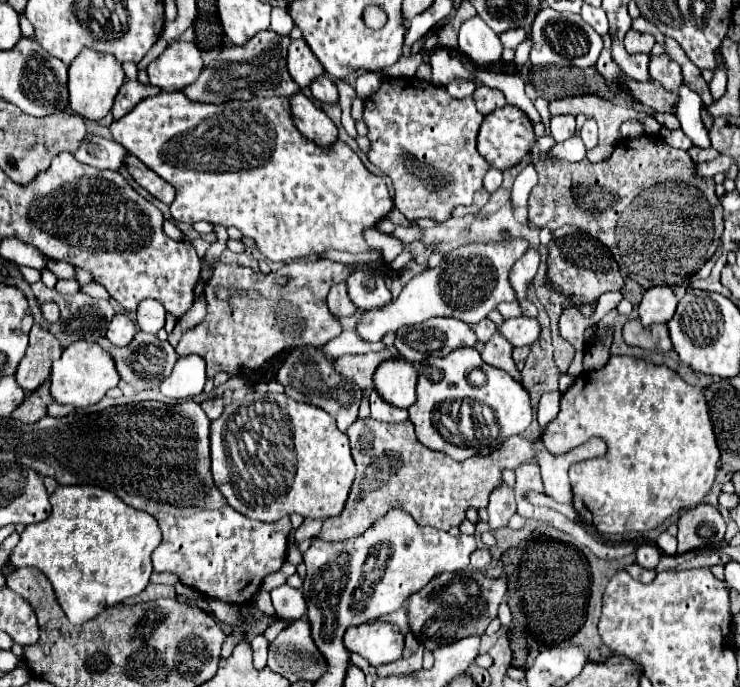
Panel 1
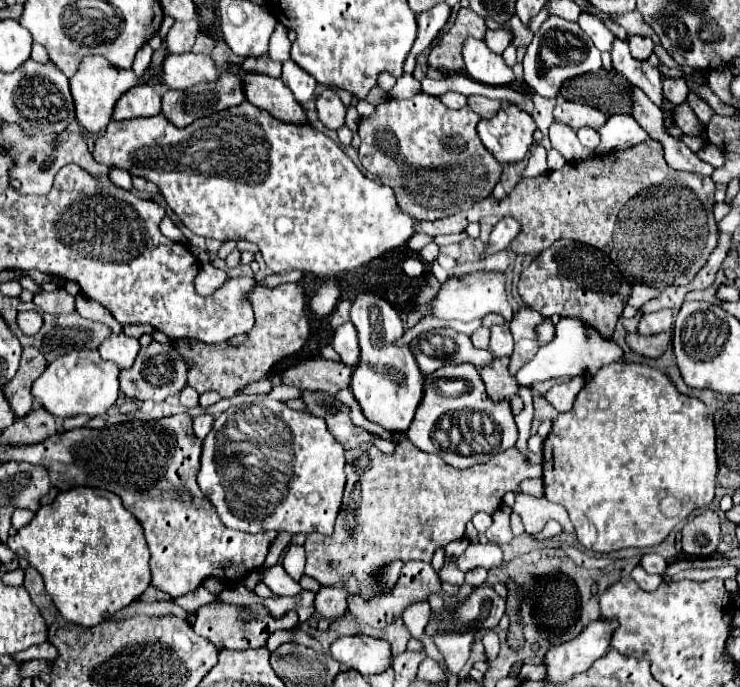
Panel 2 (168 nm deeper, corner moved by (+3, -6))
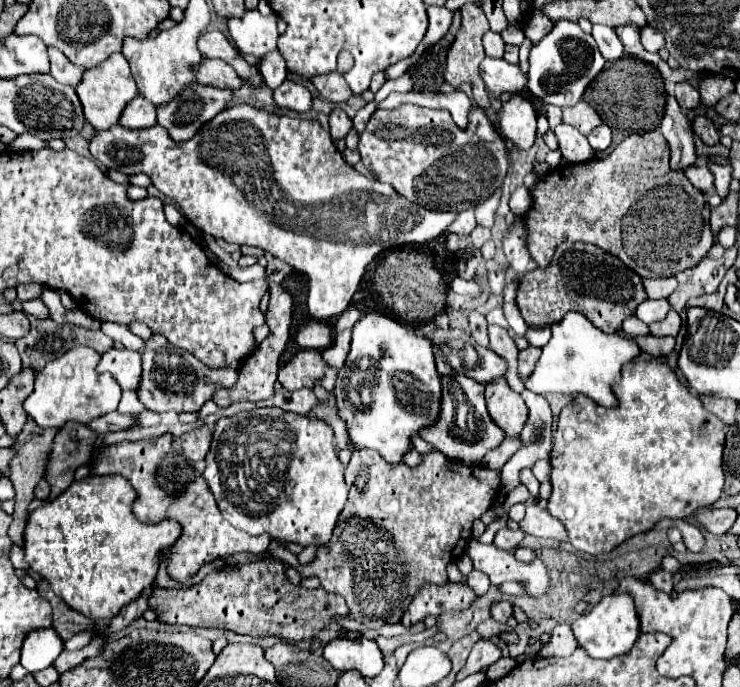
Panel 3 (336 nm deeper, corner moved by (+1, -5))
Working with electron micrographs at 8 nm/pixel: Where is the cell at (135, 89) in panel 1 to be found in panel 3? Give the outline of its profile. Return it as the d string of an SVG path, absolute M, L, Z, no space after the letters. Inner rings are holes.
M141 94L137 98L133 98L129 102L129 106L125 106L125 110L121 112L121 118L119 118L119 124L125 126L125 128L149 128L157 122L157 114L155 114L155 106L145 100Z

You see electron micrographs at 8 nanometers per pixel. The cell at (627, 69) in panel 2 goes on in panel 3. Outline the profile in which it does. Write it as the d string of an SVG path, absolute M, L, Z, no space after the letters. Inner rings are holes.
M667 94L665 116L661 120L661 132L671 146L671 166L673 170L685 170L697 162L695 146L691 138L691 126L687 116L681 112L675 96Z

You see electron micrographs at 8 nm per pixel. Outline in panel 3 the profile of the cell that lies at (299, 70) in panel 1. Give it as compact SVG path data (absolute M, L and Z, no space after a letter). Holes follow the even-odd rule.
M285 80L275 92L275 102L283 108L297 110L297 112L307 112L311 108L311 92L303 86L297 84L295 80Z

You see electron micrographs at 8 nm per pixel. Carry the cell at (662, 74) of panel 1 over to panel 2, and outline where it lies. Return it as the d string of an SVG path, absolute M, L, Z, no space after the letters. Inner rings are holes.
M665 79L663 93L665 93L667 101L671 101L673 105L681 105L687 101L687 95L689 95L687 81L685 79Z

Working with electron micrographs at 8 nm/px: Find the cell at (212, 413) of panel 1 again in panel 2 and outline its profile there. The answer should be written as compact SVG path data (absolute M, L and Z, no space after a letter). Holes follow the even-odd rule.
M209 413L199 415L199 417L193 419L193 433L195 433L195 437L201 439L201 441L203 441L205 435L211 431L211 427L213 427L213 417L211 417Z

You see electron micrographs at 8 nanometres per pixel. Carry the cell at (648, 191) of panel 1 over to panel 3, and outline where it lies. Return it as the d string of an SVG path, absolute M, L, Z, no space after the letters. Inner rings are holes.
M651 130L651 132L645 132L645 134L631 134L629 138L625 138L607 158L601 158L601 160L589 160L589 162L583 162L583 164L563 164L555 170L551 170L547 176L543 176L535 188L531 188L531 206L529 210L525 212L525 224L527 224L527 250L531 254L531 258L543 268L551 262L553 258L553 252L557 248L557 244L561 244L563 240L569 240L569 242L589 242L589 244L595 244L599 248L603 248L605 252L617 256L625 266L631 266L633 272L637 272L643 280L647 278L669 278L669 276L675 276L687 268L693 268L697 266L705 256L707 252L711 250L713 242L715 242L715 236L713 236L713 230L711 230L711 224L709 224L709 214L711 214L711 206L709 202L705 200L703 192L697 190L695 186L691 186L691 182L685 178L683 172L679 170L673 170L669 166L669 160L671 160L671 150L669 150L669 144L667 140L663 138L663 134L659 130Z

